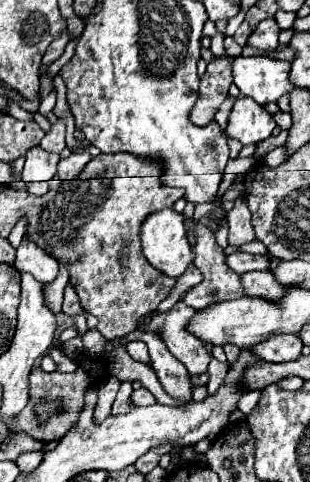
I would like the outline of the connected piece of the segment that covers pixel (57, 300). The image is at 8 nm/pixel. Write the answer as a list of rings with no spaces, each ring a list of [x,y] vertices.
[[[64,261],[64,263],[60,263],[60,273],[58,273],[58,277],[46,287],[46,299],[48,299],[48,307],[52,307],[52,309],[56,309],[56,313],[60,313],[62,311],[62,295],[64,295],[64,287],[68,285],[68,267],[66,267],[68,263]]]

